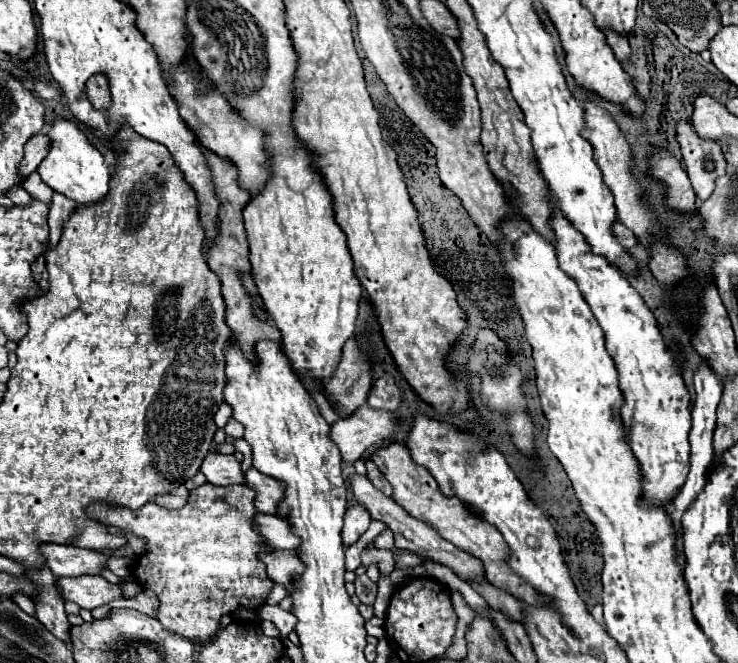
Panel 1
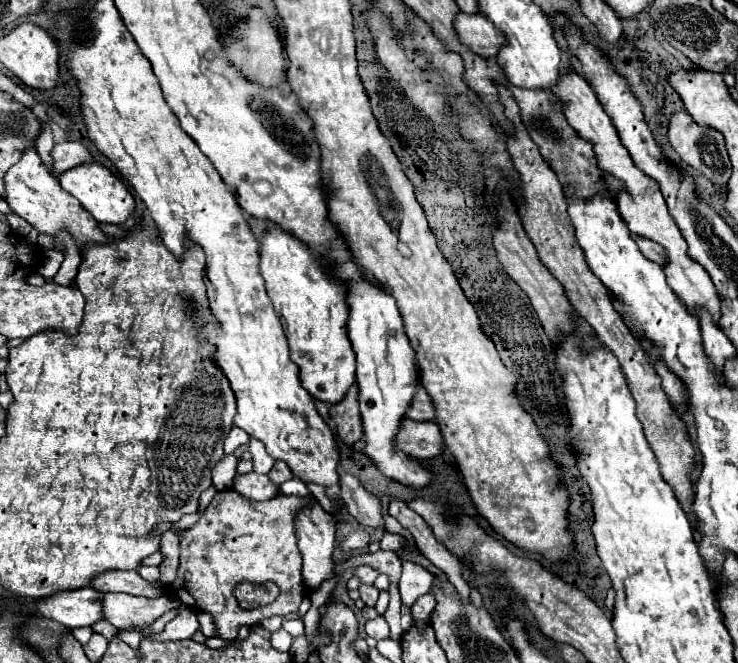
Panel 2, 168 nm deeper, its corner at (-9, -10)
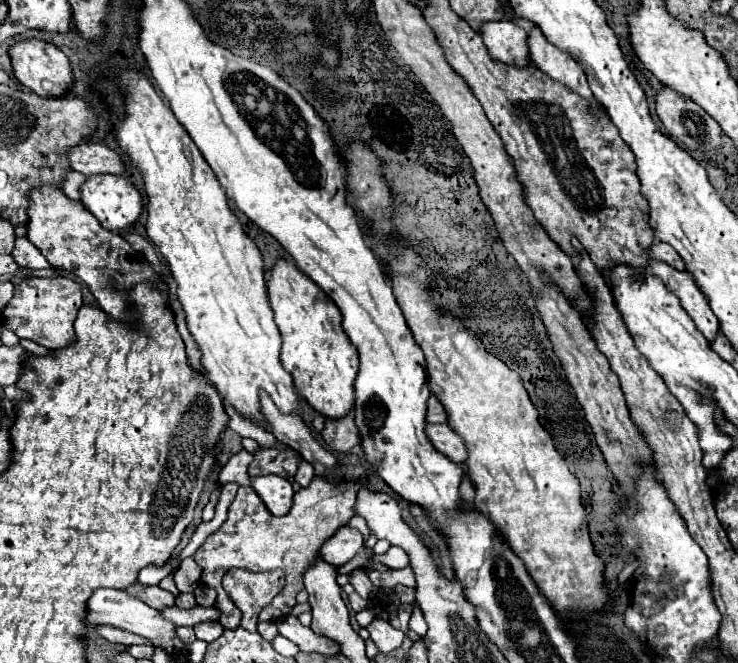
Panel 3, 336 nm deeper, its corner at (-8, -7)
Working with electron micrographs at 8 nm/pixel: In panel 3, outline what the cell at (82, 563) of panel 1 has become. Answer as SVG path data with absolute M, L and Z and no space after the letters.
M138 582L132 584L130 588L126 588L128 594L134 594L138 596L140 600L144 600L150 608L156 608L156 610L162 610L162 608L168 608L168 606L174 606L174 596L158 586L152 586L152 588L146 588L146 586L140 586Z

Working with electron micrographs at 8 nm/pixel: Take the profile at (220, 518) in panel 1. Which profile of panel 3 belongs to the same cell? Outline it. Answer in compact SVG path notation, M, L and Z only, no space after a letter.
M346 454L338 458L338 478L340 482L330 482L328 476L314 476L308 488L302 488L294 494L294 506L284 516L272 516L268 508L262 504L254 488L238 488L234 502L228 508L226 522L206 538L206 542L196 550L194 558L202 566L202 584L210 586L218 592L216 608L220 608L220 624L222 628L234 630L240 624L240 610L232 606L226 590L222 588L222 576L232 568L248 568L254 572L266 572L274 568L282 568L286 574L284 592L280 592L272 604L268 604L260 612L260 620L278 620L296 604L296 594L302 590L302 572L306 564L318 556L320 546L334 536L334 532L348 524L352 516L356 516L354 504L356 494L364 486L366 478L372 474L370 462L358 454Z

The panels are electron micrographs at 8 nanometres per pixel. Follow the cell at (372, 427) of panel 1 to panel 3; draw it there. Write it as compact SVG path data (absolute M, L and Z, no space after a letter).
M428 424L428 436L432 440L432 444L444 454L448 456L452 462L460 464L468 458L468 450L464 440L448 426L448 424Z

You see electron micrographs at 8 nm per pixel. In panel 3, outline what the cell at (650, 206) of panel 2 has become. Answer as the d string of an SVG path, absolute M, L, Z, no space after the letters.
M536 26L530 36L528 36L528 46L530 46L530 58L532 64L536 68L540 68L542 72L546 72L550 78L570 86L576 94L580 94L582 98L590 100L592 104L596 102L588 82L586 82L586 74L582 70L582 66L568 54L562 52L560 48L556 48L554 44L550 44L544 34L540 32L540 28Z

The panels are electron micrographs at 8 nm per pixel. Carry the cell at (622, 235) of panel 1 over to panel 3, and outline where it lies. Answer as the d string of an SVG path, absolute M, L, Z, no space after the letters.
M654 242L652 248L650 248L650 260L662 260L670 266L674 266L676 270L684 270L684 260L678 256L678 252L670 246L670 244L664 244L664 242Z

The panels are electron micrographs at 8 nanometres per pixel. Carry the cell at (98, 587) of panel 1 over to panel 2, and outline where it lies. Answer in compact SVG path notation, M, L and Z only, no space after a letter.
M103 593L101 599L105 619L117 629L143 627L161 617L165 611L177 609L179 601L169 593L163 593L157 599L123 595L123 593Z

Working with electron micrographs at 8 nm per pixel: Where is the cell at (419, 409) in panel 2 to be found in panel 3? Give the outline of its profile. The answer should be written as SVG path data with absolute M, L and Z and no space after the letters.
M430 396L430 400L428 400L428 414L426 414L426 420L428 420L430 424L444 424L444 422L448 420L446 410L444 410L444 406L436 400L436 396Z

